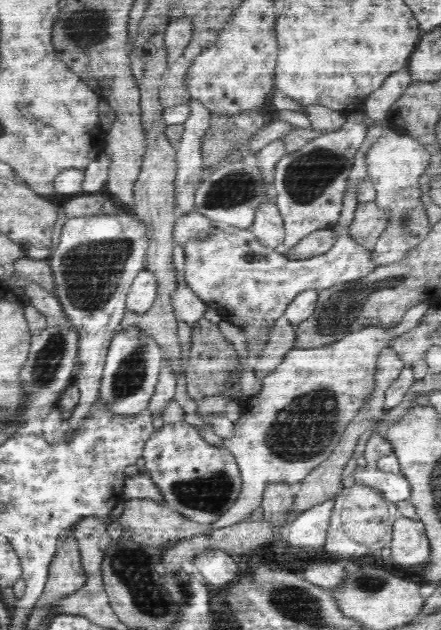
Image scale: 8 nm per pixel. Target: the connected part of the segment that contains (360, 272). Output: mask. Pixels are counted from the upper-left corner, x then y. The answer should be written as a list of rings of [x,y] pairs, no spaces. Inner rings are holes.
[[[409,70],[392,73],[379,87],[366,97],[365,113],[373,119],[373,125],[368,128],[365,141],[357,150],[351,173],[346,182],[346,193],[343,200],[343,209],[339,223],[333,227],[337,234],[337,241],[329,252],[321,255],[292,260],[264,247],[258,238],[249,231],[233,225],[214,223],[213,231],[205,239],[193,239],[184,246],[185,280],[207,305],[218,311],[222,321],[232,323],[242,328],[247,336],[247,346],[251,348],[250,358],[254,362],[263,354],[270,339],[271,327],[283,319],[287,306],[295,296],[306,289],[324,290],[338,284],[356,281],[370,275],[378,266],[371,260],[371,252],[362,247],[355,239],[349,236],[349,227],[354,221],[358,199],[356,189],[363,178],[368,177],[365,154],[374,144],[374,141],[385,131],[380,121],[387,118],[390,107],[405,93],[411,83]]]

